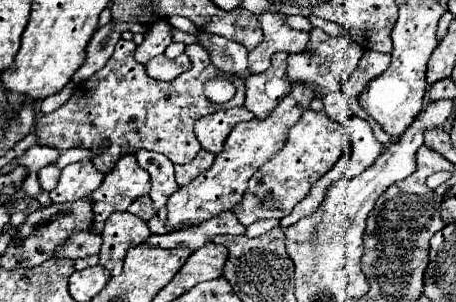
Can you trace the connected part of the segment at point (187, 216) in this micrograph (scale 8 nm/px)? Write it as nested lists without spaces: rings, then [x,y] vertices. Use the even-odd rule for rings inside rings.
[[[295,81],[291,93],[283,97],[265,119],[251,119],[251,121],[239,123],[229,133],[225,147],[215,157],[213,165],[207,171],[203,171],[201,175],[197,175],[191,183],[187,183],[185,187],[181,187],[179,191],[171,195],[171,199],[167,201],[167,211],[169,211],[167,225],[181,227],[181,225],[191,225],[191,223],[203,223],[219,215],[221,211],[229,211],[235,203],[239,203],[241,195],[247,189],[247,181],[255,175],[255,171],[267,159],[271,159],[285,145],[287,131],[297,123],[303,109],[309,107],[313,97],[315,97],[315,89],[311,85],[307,87],[307,83]]]

